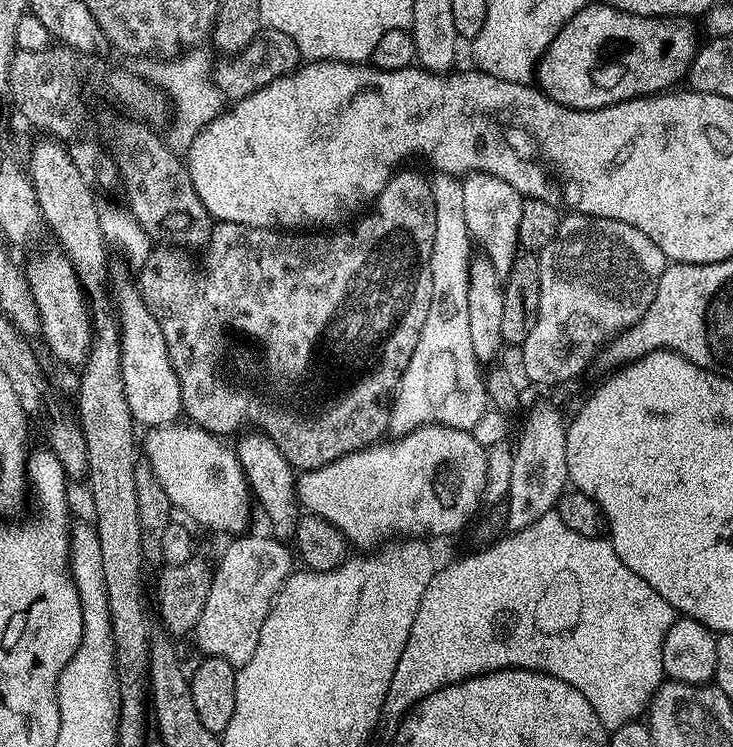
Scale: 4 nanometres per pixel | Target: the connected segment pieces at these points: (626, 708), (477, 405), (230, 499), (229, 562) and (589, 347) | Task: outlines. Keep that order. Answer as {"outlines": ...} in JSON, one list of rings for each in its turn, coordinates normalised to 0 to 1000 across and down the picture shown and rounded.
{"outlines":[[[[757,684],[748,685],[734,699],[718,704],[711,712],[698,712],[667,728],[659,736],[649,736],[645,744],[633,744],[623,755],[613,760],[602,759],[595,772],[581,784],[581,795],[576,795],[576,806],[570,811],[570,822],[565,822],[565,838],[559,838],[559,854],[554,854],[554,870],[548,870],[548,881],[543,881],[543,893],[538,897],[538,908],[532,908],[532,924],[527,924],[527,940],[521,954],[523,968],[533,972],[544,971],[547,963],[557,957],[568,946],[576,934],[592,929],[615,916],[623,916],[632,910],[640,910],[648,905],[660,905],[664,900],[683,900],[692,894],[716,894],[724,900],[744,900],[748,905],[761,908],[799,934],[805,945],[810,945],[810,956],[821,967],[821,972],[831,977],[839,977],[855,969],[872,965],[880,957],[881,949],[889,941],[889,930],[898,925],[903,912],[907,909],[905,894],[903,870],[905,859],[909,855],[910,845],[925,829],[922,815],[898,795],[859,758],[843,747],[834,722],[794,720],[794,715],[783,715],[772,699],[759,689]]],[[[604,233],[591,234],[588,242],[592,335],[587,340],[587,420],[581,420],[581,431],[576,431],[570,463],[565,463],[565,474],[559,474],[559,485],[535,527],[529,548],[529,578],[535,581],[562,578],[577,568],[643,576],[668,546],[662,505],[641,459],[638,356],[647,324],[638,315],[636,281],[630,277],[630,245],[621,236]]],[[[256,565],[205,573],[194,584],[195,609],[216,635],[236,681],[247,680],[259,695],[289,712],[327,715],[337,708],[341,655],[321,604],[306,594],[302,585]]],[[[327,715],[312,722],[317,724],[311,735],[292,755],[286,795],[281,795],[281,811],[276,811],[276,822],[265,842],[267,862],[278,878],[303,881],[323,897],[347,881],[347,870],[352,870],[352,849],[357,849],[357,833],[363,833],[387,776],[401,763],[401,744],[389,724],[366,715],[338,716]]],[[[789,289],[768,290],[756,319],[734,339],[734,412],[731,430],[723,438],[709,471],[715,503],[726,514],[769,514],[795,501],[814,471],[851,440],[865,436],[881,420],[903,372],[909,349],[903,335],[865,303],[838,292]]]]}

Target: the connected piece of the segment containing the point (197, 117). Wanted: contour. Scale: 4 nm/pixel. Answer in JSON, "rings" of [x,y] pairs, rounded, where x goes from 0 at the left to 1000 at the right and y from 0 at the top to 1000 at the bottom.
{"rings":[[[269,62],[256,66],[244,78],[207,78],[198,86],[202,87],[194,92],[196,106],[216,114],[229,127],[235,141],[236,151],[226,171],[229,193],[243,206],[255,205],[256,197],[262,194],[265,185],[270,185],[273,175],[292,163],[292,158],[297,158],[308,145],[308,131],[289,107],[291,66]]]}

